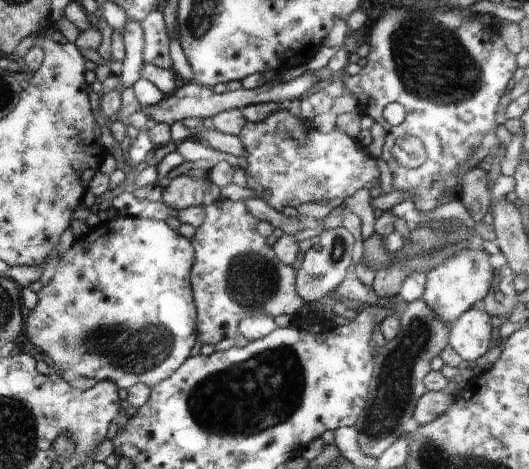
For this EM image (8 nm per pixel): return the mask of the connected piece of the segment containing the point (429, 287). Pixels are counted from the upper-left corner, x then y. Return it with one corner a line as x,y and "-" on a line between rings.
464,249
455,257
425,272
423,301
434,311
434,314
438,315
438,318
452,325
463,312
474,308
476,303
484,300
486,294
490,292
494,269
488,261
489,258
490,255
485,250

